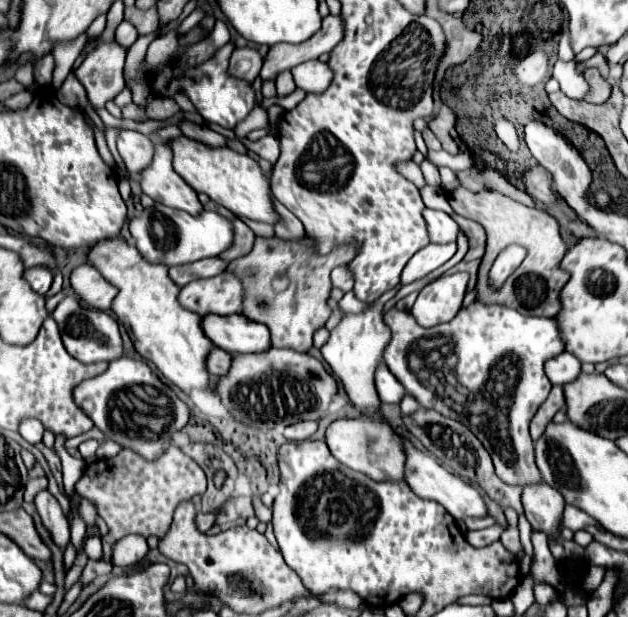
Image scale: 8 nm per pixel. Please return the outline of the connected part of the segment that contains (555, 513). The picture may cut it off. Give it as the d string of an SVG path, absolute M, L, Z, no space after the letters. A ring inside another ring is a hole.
M546 482L528 484L522 488L522 506L534 530L546 532L548 538L560 538L560 524L566 502L558 490Z

